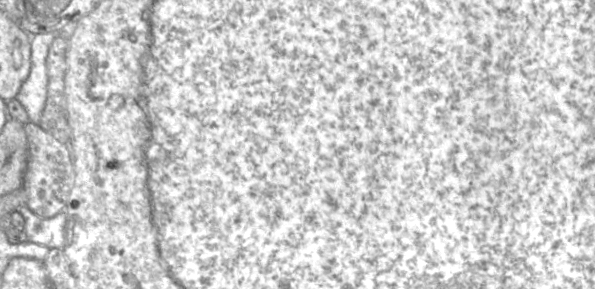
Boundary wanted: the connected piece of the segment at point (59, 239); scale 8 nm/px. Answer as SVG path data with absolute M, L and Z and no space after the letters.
M26 206L17 208L25 225L23 233L25 242L35 243L47 248L61 249L64 243L65 216L63 212L52 218L41 219Z

